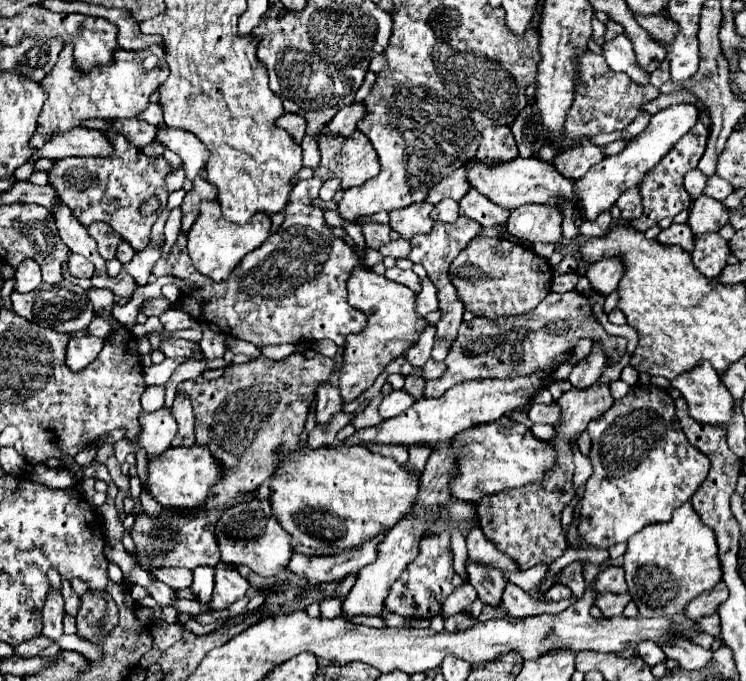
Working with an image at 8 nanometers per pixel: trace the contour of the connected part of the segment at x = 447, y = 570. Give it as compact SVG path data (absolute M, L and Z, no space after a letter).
M449 532L433 534L421 540L419 556L403 570L397 582L391 586L389 598L385 600L385 608L399 616L409 616L415 620L431 620L435 616L443 616L443 600L455 590L451 584L455 576L453 570L453 550L449 542Z

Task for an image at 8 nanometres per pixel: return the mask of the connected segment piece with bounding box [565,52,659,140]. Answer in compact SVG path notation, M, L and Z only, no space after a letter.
M585 52L585 56L579 60L581 66L581 80L575 92L575 102L567 114L565 132L567 138L577 140L581 136L595 136L601 132L621 132L625 130L635 116L641 112L643 104L655 100L659 96L659 90L651 84L639 86L629 76L623 76L619 72L611 72L607 68L607 62L603 56L597 56L593 52Z

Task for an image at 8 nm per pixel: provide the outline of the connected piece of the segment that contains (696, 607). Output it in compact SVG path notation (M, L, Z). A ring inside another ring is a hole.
M719 582L711 592L707 594L701 594L699 598L695 598L687 610L685 610L685 616L693 622L699 622L703 616L709 616L709 614L715 614L719 604L723 604L723 600L727 600L729 592L727 592L727 586L723 582Z

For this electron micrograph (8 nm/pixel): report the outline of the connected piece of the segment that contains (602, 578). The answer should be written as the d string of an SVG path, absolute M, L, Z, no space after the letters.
M609 566L609 568L601 570L601 572L595 576L595 580L593 580L593 592L595 592L595 594L627 592L623 568L619 568L619 566Z

